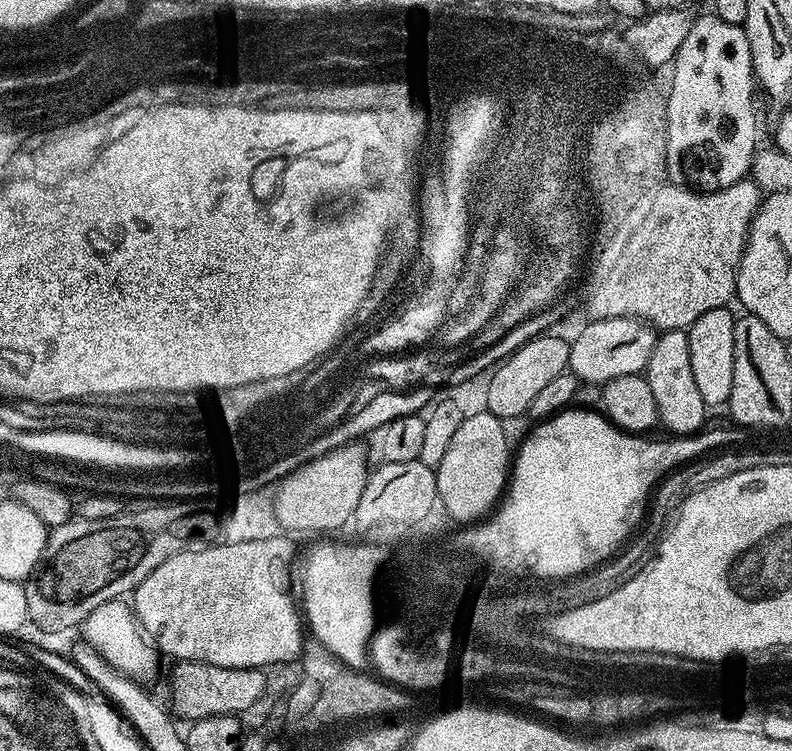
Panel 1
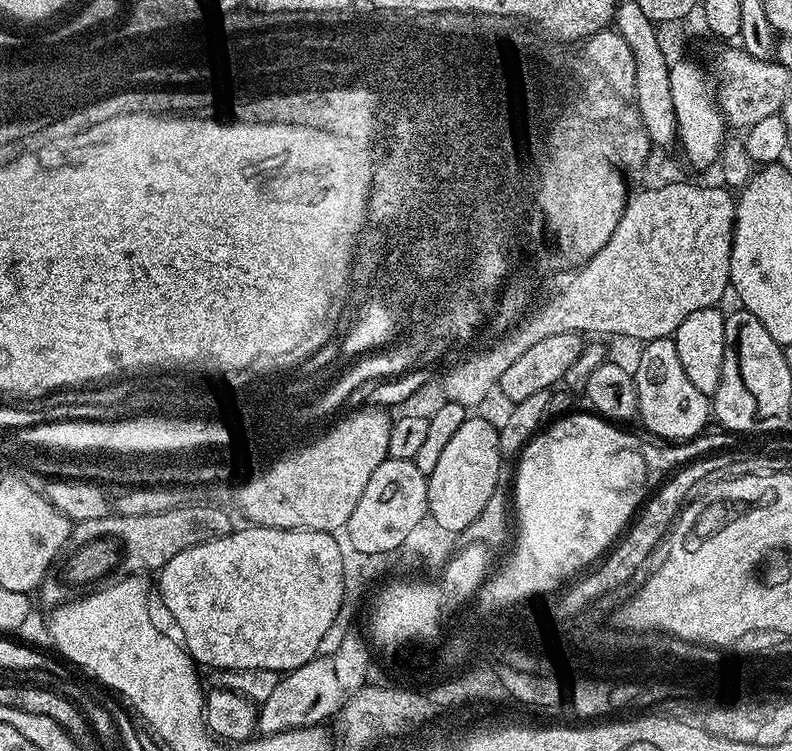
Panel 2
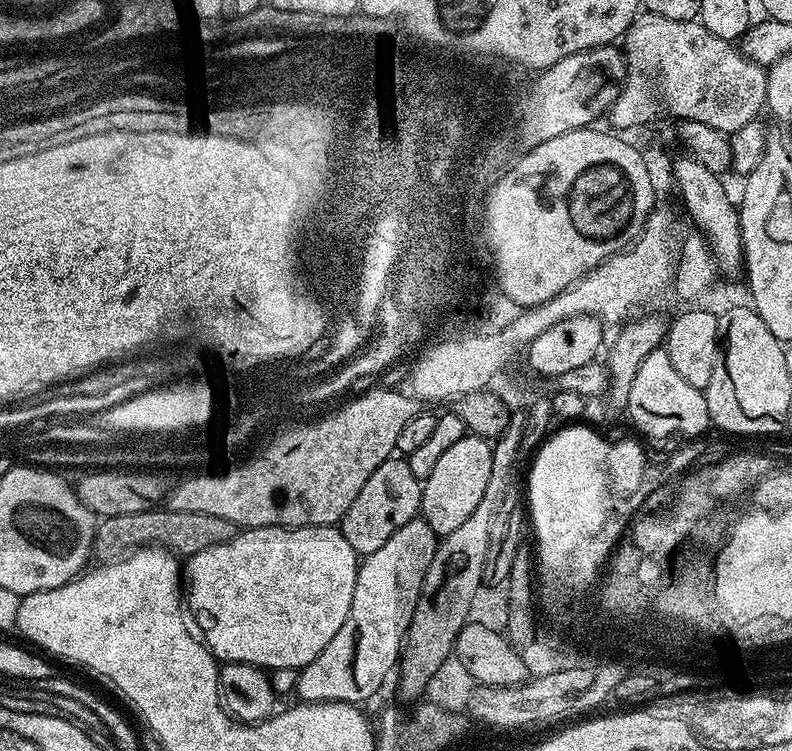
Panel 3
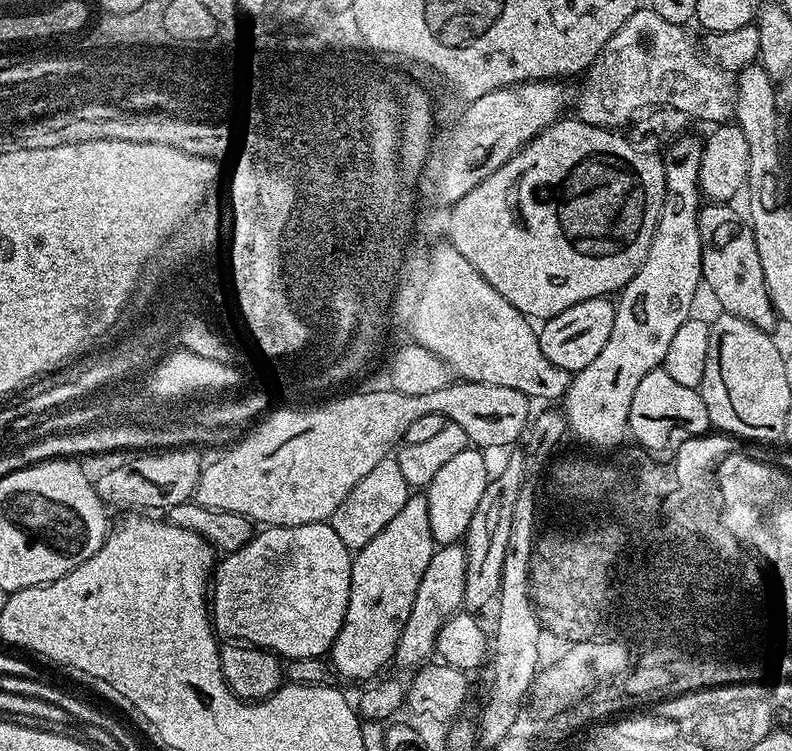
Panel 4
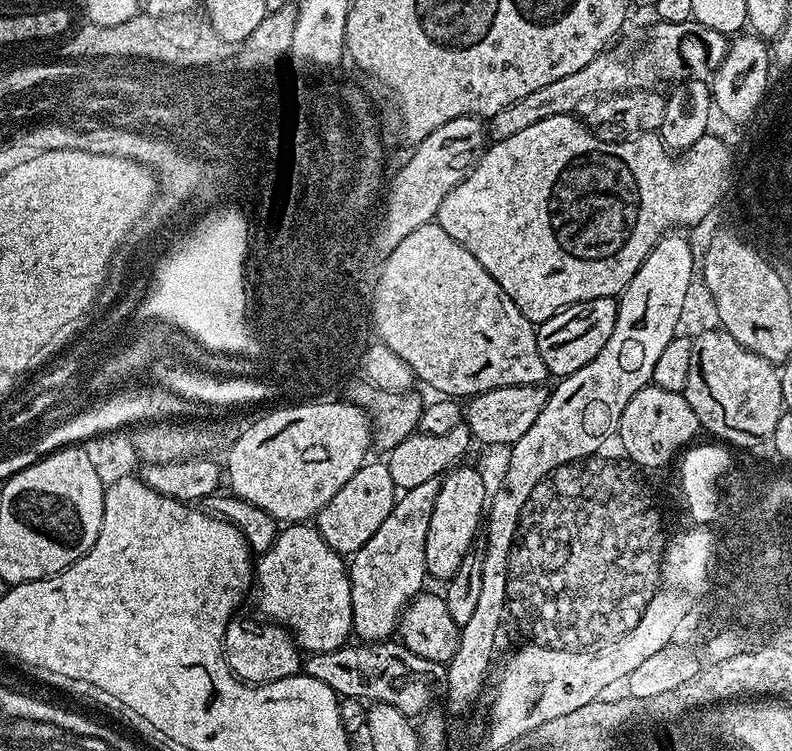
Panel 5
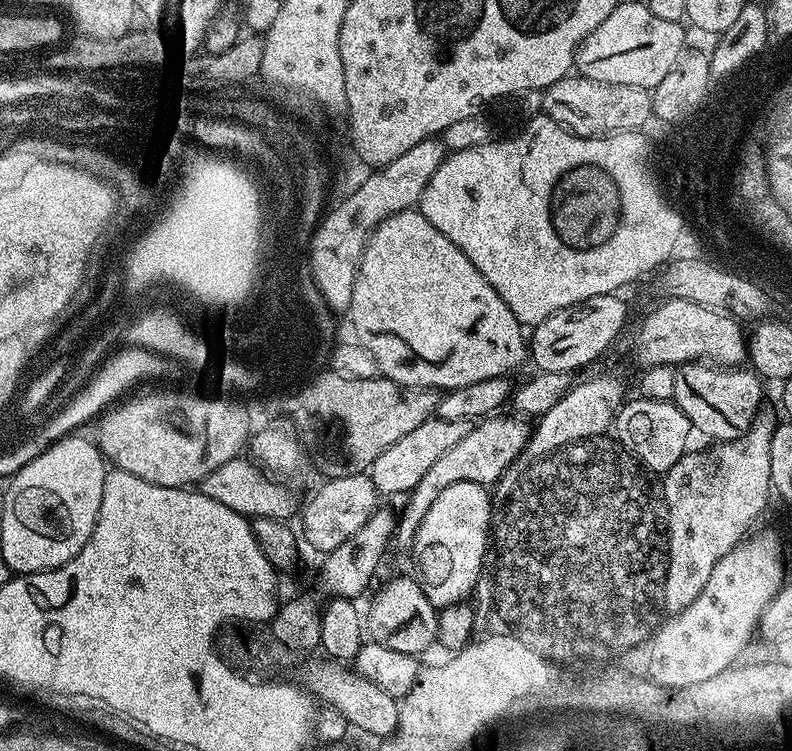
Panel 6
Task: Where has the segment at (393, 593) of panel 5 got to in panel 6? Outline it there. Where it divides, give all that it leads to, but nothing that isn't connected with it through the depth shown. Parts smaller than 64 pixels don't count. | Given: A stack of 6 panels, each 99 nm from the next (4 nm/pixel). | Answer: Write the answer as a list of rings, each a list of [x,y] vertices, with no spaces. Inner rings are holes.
[[[496,414],[491,418],[481,419],[475,426],[469,427],[462,442],[457,442],[452,449],[446,450],[446,454],[440,455],[435,460],[434,466],[426,470],[422,482],[418,482],[418,486],[414,486],[411,492],[407,493],[405,500],[408,501],[405,502],[404,509],[399,509],[394,537],[397,545],[399,543],[404,546],[411,545],[418,526],[422,526],[422,518],[426,518],[426,510],[434,506],[435,500],[442,495],[442,490],[446,490],[446,486],[454,486],[454,482],[495,486],[508,473],[508,469],[517,463],[516,459],[524,456],[530,428],[529,425],[524,425],[527,423],[523,419],[512,416],[504,417],[504,414]]]

